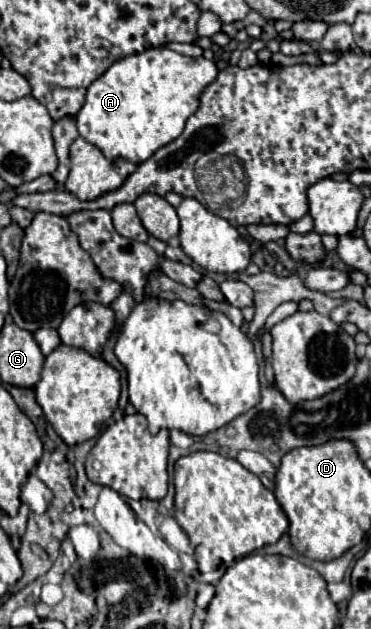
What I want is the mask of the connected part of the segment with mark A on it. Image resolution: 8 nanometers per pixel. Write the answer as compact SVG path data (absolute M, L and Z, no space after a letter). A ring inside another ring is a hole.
M151 47L143 53L115 61L99 79L95 79L85 95L83 107L75 115L79 135L101 149L105 157L123 157L131 163L143 163L159 147L177 139L189 115L199 107L203 89L217 77L217 65L205 57L185 57L167 47Z

